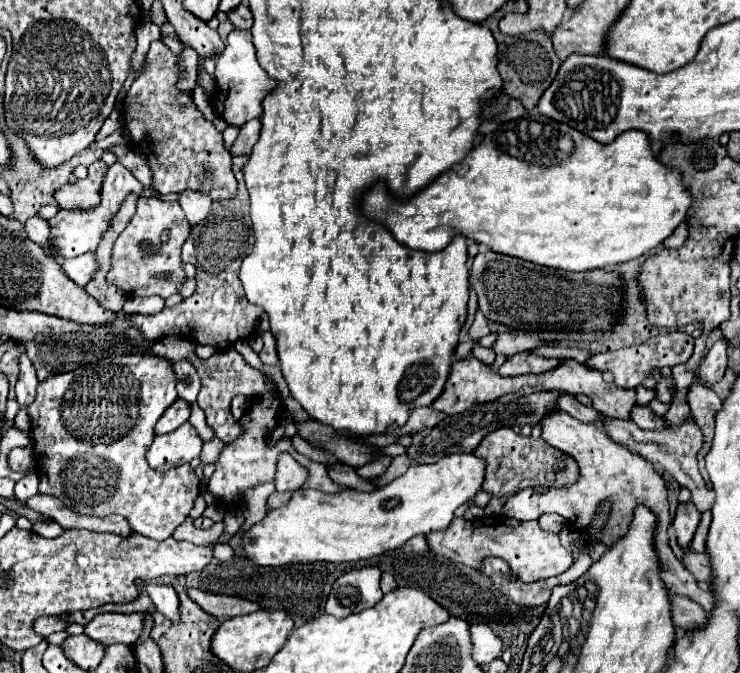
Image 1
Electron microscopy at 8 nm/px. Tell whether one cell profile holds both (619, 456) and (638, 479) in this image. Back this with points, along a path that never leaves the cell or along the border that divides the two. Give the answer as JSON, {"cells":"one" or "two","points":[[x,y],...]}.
{"cells":"one","points":[[629,461]]}

